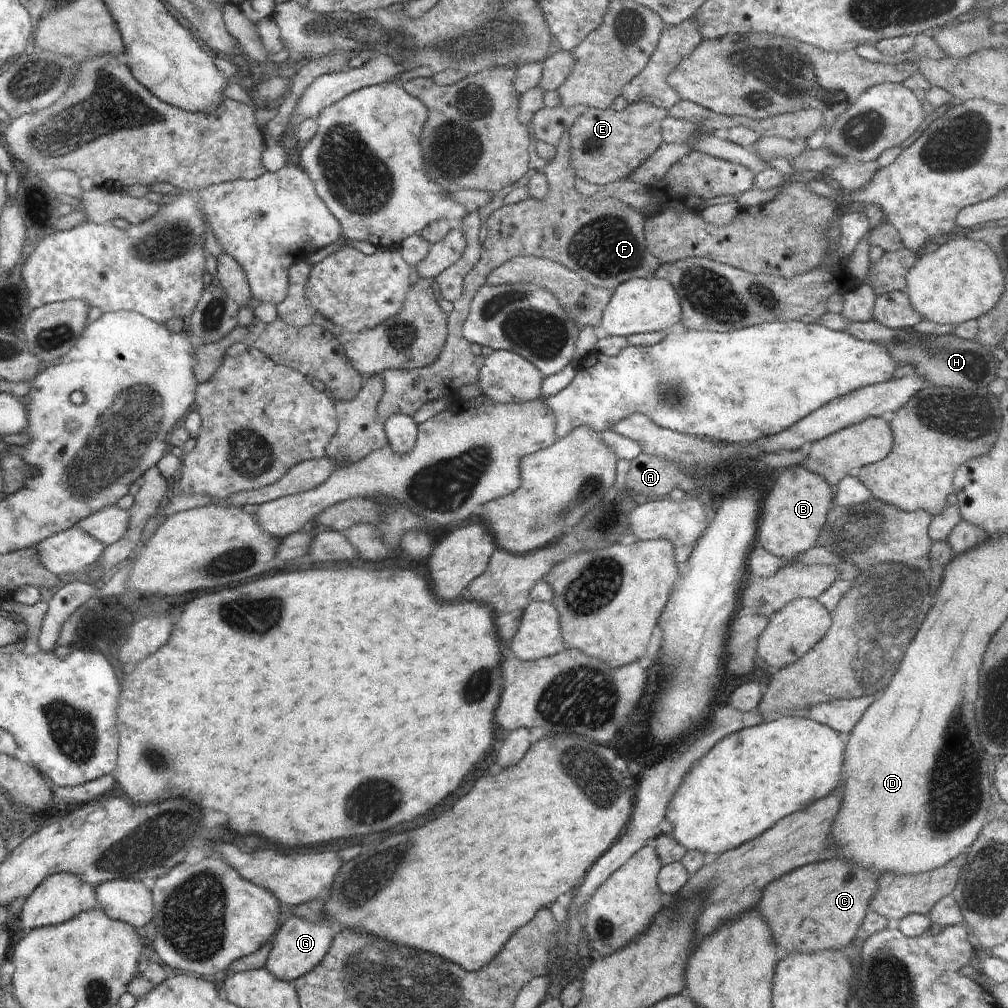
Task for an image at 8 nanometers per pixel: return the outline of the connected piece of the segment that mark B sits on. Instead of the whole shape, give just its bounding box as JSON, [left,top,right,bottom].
[755,465,834,561]

